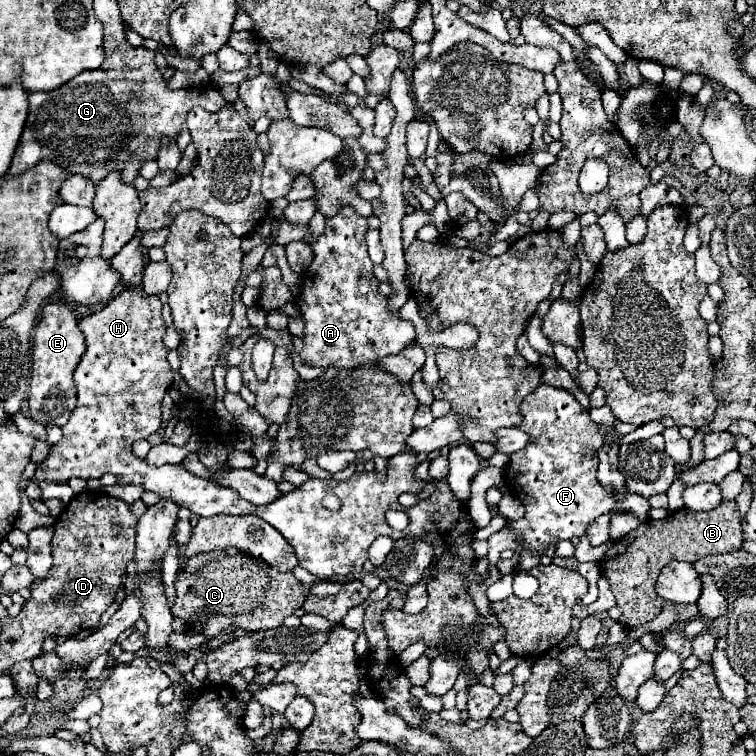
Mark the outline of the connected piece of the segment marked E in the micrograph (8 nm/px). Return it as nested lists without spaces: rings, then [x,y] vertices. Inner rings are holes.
[[[46,304],[40,316],[38,326],[34,328],[34,368],[30,378],[30,414],[32,420],[36,420],[42,426],[56,424],[64,426],[76,408],[76,386],[72,380],[72,374],[86,352],[86,340],[84,334],[78,330],[76,316],[72,310],[62,304]]]

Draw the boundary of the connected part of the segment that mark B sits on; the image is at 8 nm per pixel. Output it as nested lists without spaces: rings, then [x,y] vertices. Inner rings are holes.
[[[724,500],[712,512],[692,512],[682,508],[670,512],[664,520],[646,520],[630,534],[622,536],[616,542],[608,542],[608,550],[602,556],[600,572],[608,580],[612,594],[616,596],[616,606],[622,610],[618,622],[624,628],[638,628],[654,620],[666,600],[660,598],[654,590],[660,570],[672,560],[696,562],[708,554],[726,554],[742,548],[742,526],[734,502]]]

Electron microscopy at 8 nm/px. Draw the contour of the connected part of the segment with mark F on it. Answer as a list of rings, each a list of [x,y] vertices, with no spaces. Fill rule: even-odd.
[[[542,384],[522,400],[520,416],[520,430],[524,430],[530,440],[524,450],[510,456],[510,464],[506,468],[506,488],[522,500],[526,514],[514,522],[508,522],[506,528],[488,538],[490,566],[496,566],[502,550],[514,550],[518,554],[522,548],[534,548],[544,552],[558,540],[582,536],[588,524],[592,524],[600,514],[626,512],[638,518],[648,516],[650,504],[640,494],[634,494],[628,488],[614,492],[600,486],[596,478],[598,460],[586,458],[584,450],[600,448],[604,444],[604,436],[600,436],[590,414],[580,406],[574,394]],[[520,536],[524,542],[516,542]]]

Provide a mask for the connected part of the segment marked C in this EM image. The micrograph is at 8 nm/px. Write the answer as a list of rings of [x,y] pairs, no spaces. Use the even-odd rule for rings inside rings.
[[[228,548],[224,552],[208,552],[186,560],[186,568],[177,575],[174,584],[178,598],[175,598],[172,612],[186,624],[210,618],[210,622],[204,624],[204,634],[208,638],[218,636],[222,628],[234,624],[246,632],[282,626],[282,620],[294,614],[310,594],[328,596],[336,594],[342,586],[338,582],[320,580],[310,592],[294,578],[292,572],[276,572],[272,566],[266,566],[258,558],[250,558],[236,548]],[[242,576],[250,576],[250,584],[242,584]]]

